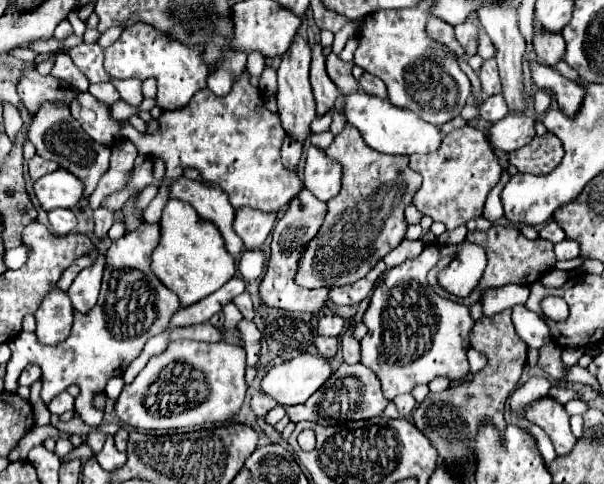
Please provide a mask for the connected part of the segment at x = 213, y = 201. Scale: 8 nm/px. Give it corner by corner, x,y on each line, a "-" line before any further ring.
177,178
171,184
171,198
181,198
183,202
189,202
197,210
197,214
201,214
201,218
215,222
221,230
221,236
225,238
227,252
239,256
239,252
243,250
243,240
233,230
235,208
229,204
227,194
219,186

